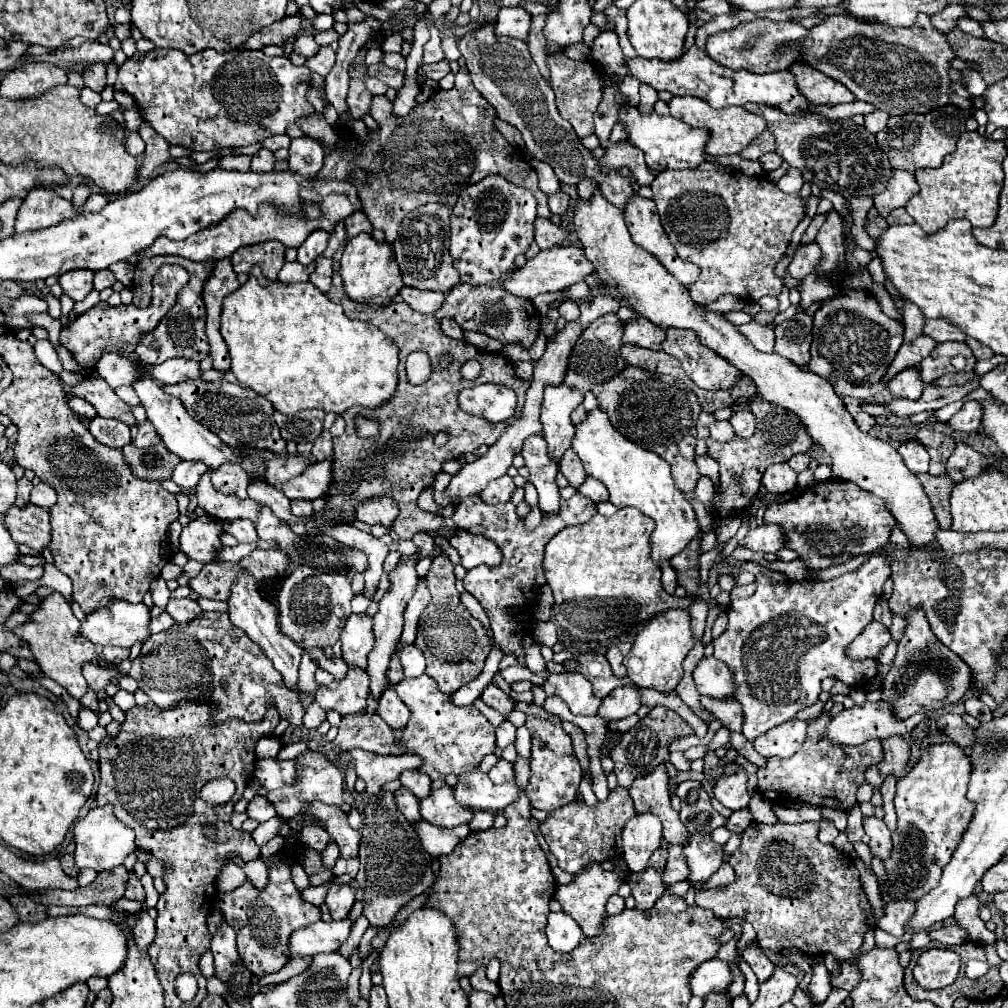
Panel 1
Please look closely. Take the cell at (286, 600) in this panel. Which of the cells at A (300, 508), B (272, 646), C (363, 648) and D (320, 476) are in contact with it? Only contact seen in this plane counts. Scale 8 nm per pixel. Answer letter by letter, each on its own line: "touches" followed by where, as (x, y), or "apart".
A: apart
B: touches (283, 631)
C: touches (343, 624)
D: apart

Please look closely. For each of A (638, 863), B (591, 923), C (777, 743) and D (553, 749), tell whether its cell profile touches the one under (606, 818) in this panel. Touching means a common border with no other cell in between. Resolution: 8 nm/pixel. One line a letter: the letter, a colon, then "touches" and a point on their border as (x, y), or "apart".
A: touches (620, 833)
B: touches (586, 864)
C: apart
D: touches (560, 806)

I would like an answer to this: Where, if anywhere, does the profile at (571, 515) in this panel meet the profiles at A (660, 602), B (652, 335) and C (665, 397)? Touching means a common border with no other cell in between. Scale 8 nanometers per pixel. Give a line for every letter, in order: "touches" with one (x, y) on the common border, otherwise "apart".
A: touches (552, 537)
B: apart
C: apart

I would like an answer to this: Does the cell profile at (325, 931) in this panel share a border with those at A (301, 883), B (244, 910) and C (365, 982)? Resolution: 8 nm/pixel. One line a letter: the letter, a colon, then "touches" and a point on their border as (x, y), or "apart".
A: apart
B: touches (292, 932)
C: apart

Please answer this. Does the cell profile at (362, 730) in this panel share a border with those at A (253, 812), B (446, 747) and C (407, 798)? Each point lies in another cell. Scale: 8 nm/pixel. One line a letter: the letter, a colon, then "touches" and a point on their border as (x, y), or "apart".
A: apart
B: touches (402, 746)
C: apart

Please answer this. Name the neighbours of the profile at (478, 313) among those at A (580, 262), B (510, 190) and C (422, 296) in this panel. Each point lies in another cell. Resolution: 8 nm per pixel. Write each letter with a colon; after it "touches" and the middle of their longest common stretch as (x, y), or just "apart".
A: touches (514, 293)
B: touches (479, 286)
C: touches (441, 305)

